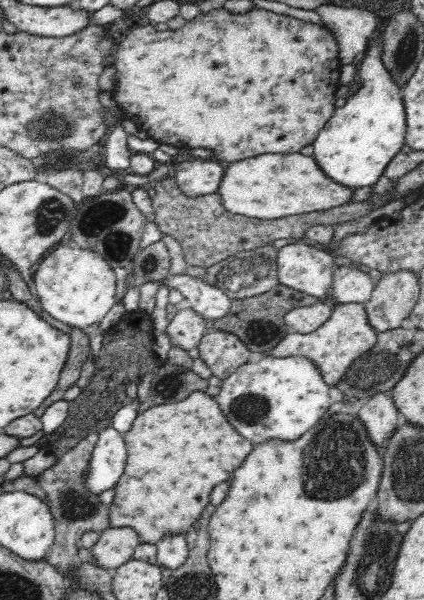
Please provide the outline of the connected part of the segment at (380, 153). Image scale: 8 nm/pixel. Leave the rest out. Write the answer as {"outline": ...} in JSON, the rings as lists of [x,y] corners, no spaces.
{"outline":[[[375,39],[368,45],[357,70],[362,88],[335,110],[313,142],[313,156],[324,174],[352,192],[364,186],[373,187],[378,182],[388,163],[405,145],[407,132],[401,89],[392,81],[380,59],[381,43]]]}

